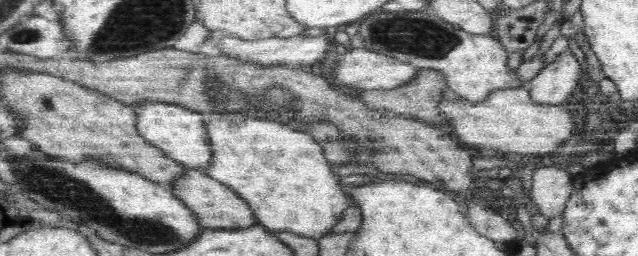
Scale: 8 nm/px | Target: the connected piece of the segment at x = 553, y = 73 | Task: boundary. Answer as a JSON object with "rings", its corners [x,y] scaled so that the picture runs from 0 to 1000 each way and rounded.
{"rings":[[[893,191],[876,207],[873,227],[853,258],[845,285],[832,313],[820,328],[834,379],[834,395],[846,406],[871,406],[892,395],[906,309],[911,309],[917,285],[917,258],[906,242],[906,230]]]}

